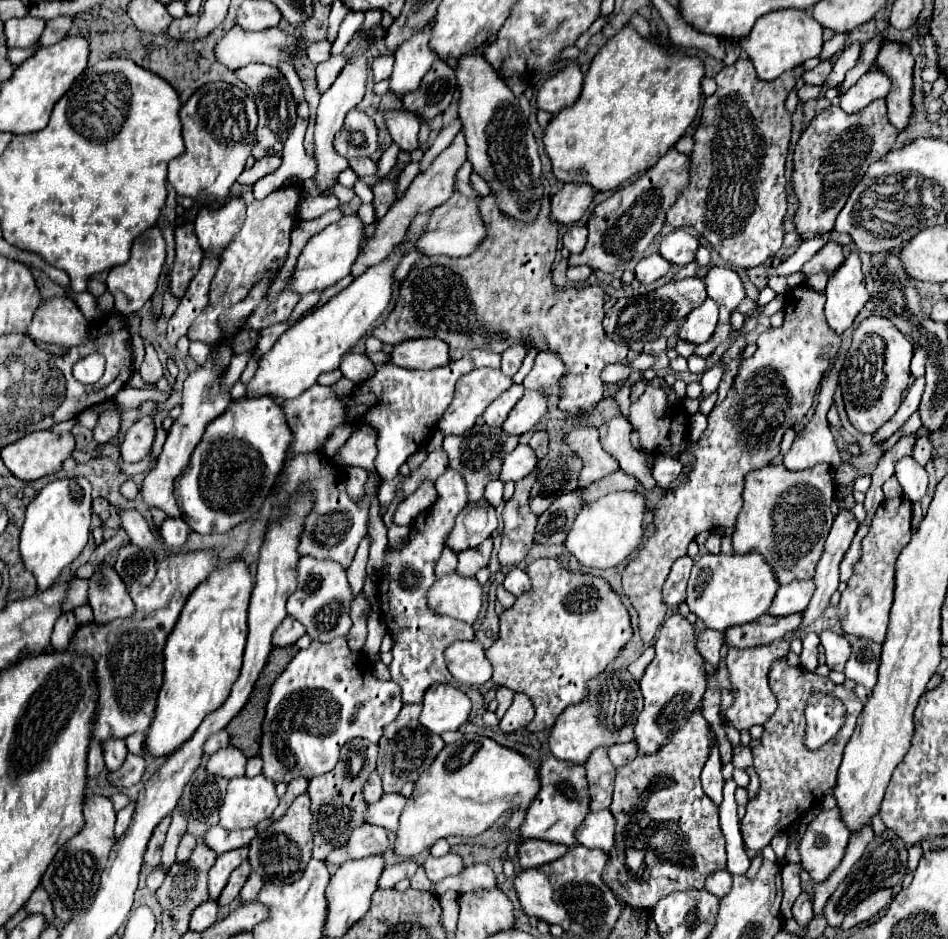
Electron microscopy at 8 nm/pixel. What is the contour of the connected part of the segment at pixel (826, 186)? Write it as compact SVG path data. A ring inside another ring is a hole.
M874 100L856 114L846 114L840 106L818 112L796 144L792 190L798 198L798 210L792 218L802 240L832 232L840 208L844 208L852 188L860 182L874 160L880 160L896 142L896 128L888 122L886 102Z

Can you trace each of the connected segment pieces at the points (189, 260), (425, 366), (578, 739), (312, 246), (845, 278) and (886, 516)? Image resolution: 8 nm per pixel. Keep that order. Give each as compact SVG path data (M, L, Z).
M182 224L176 228L176 258L174 266L170 270L170 292L176 298L182 298L184 292L188 290L190 280L200 268L202 262L202 248L196 240L194 224Z
M436 338L404 340L392 348L390 362L412 370L432 370L450 362L448 344Z
M628 670L602 672L588 682L588 696L580 704L566 708L550 730L550 752L560 760L584 764L598 746L630 742L634 734L634 718L642 712L642 694Z
M344 216L338 222L326 226L322 232L318 232L316 236L312 236L308 240L308 244L304 246L296 270L292 274L290 286L292 290L296 290L296 294L306 296L310 292L324 292L326 288L334 286L336 282L340 282L344 276L350 274L350 268L360 252L360 244L362 244L362 222L358 216Z
M852 252L844 264L832 274L826 286L826 322L836 334L844 334L852 324L870 294L864 284L864 274L860 270L860 258Z
M900 498L884 500L876 510L876 520L872 522L870 534L862 542L862 558L856 564L856 574L848 580L848 588L842 592L838 604L838 616L842 630L850 636L866 636L874 642L884 642L888 630L890 608L894 602L894 574L896 560L902 548L910 542L910 520L912 520L912 502Z

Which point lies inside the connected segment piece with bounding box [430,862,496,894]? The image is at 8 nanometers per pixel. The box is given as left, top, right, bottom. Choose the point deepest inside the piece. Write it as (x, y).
(480, 875)

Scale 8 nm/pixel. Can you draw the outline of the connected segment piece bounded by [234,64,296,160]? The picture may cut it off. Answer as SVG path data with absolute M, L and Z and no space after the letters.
M250 64L250 66L236 70L234 74L254 92L254 98L256 98L256 108L258 108L258 126L256 128L258 130L256 130L256 144L252 148L252 156L256 160L260 160L260 158L266 156L268 148L276 148L288 138L290 128L294 124L296 104L294 104L288 82L280 74L278 68L272 68L272 66L266 66L266 64Z

